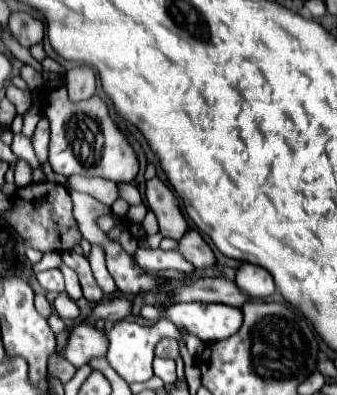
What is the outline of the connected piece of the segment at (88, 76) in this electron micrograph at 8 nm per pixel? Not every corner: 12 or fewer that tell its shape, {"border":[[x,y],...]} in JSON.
{"border":[[90,66],[66,72],[70,100],[86,100],[96,92]]}

